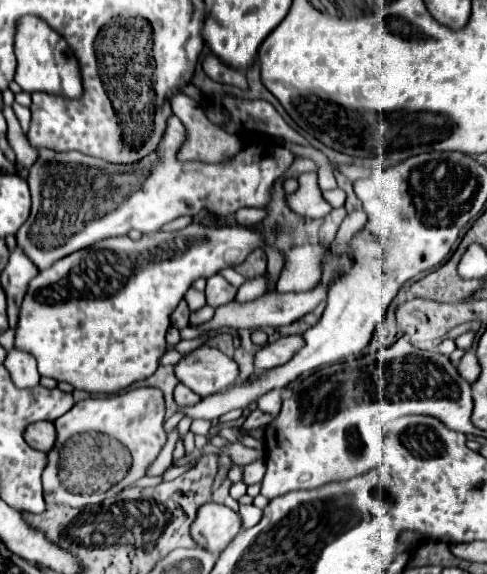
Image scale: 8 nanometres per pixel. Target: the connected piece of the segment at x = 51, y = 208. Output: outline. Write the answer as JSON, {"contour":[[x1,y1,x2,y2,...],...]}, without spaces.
{"contour":[[173,115,167,123,161,147,157,147,153,155,131,165,111,165,79,151,59,153,35,147,39,157,27,167,33,209,27,223,17,233,17,247,41,271,51,267,57,259,103,239,123,237,133,229,147,235,157,233,165,223,183,215,193,217,203,207,217,215,227,215,244,207,267,207,274,182,283,176,295,159,285,147,255,143,253,147,243,147,239,155,225,163,179,163,175,153,183,141,185,127]]}

